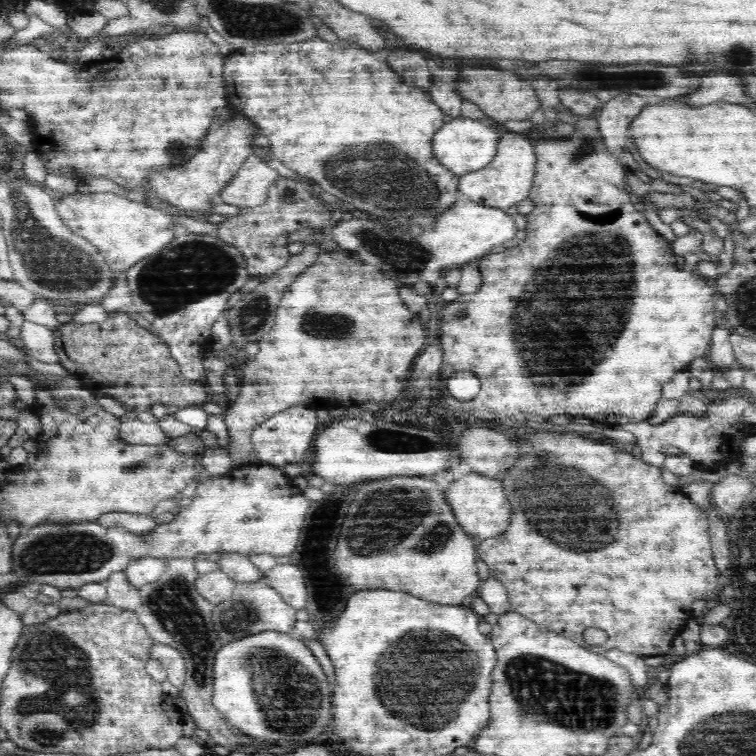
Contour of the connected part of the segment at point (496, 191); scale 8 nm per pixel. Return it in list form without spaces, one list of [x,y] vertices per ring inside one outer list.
[[[502,132],[498,143],[495,144],[494,158],[490,164],[480,170],[458,176],[456,184],[460,197],[506,211],[529,197],[534,168],[535,154],[530,141],[520,134]]]

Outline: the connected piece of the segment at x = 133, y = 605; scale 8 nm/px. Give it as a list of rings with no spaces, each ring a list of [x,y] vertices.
[[[124,571],[113,573],[104,582],[104,585],[107,597],[101,604],[128,609],[132,612],[135,612],[143,604],[139,596],[139,589],[128,583],[128,577]]]

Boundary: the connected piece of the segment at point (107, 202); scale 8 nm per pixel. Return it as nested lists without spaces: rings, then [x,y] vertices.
[[[112,192],[74,194],[68,198],[62,198],[56,206],[56,211],[60,212],[62,224],[94,245],[98,252],[102,252],[103,260],[112,268],[114,274],[124,272],[139,260],[162,250],[177,237],[174,234],[177,227],[175,218],[172,219],[164,212],[152,209],[150,205],[127,200]]]

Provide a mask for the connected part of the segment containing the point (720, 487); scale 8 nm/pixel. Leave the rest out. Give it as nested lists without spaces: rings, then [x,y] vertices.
[[[742,473],[720,479],[713,488],[712,504],[726,520],[734,516],[753,490],[752,482]]]

